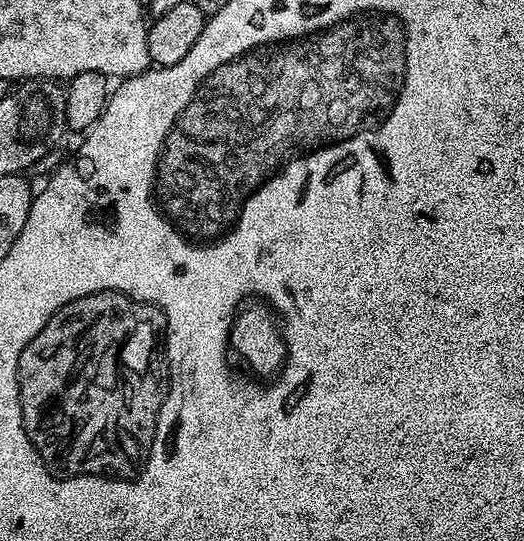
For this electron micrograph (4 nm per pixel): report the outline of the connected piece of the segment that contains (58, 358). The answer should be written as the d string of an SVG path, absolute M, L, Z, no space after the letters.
M96 291L73 303L67 303L60 310L49 315L48 323L31 341L24 346L18 361L17 376L20 381L20 408L24 418L24 428L32 442L32 450L49 471L60 477L70 475L98 475L117 479L133 478L143 468L154 441L156 422L164 404L166 394L166 332L168 322L158 309L149 303L139 303L129 295L117 291Z

